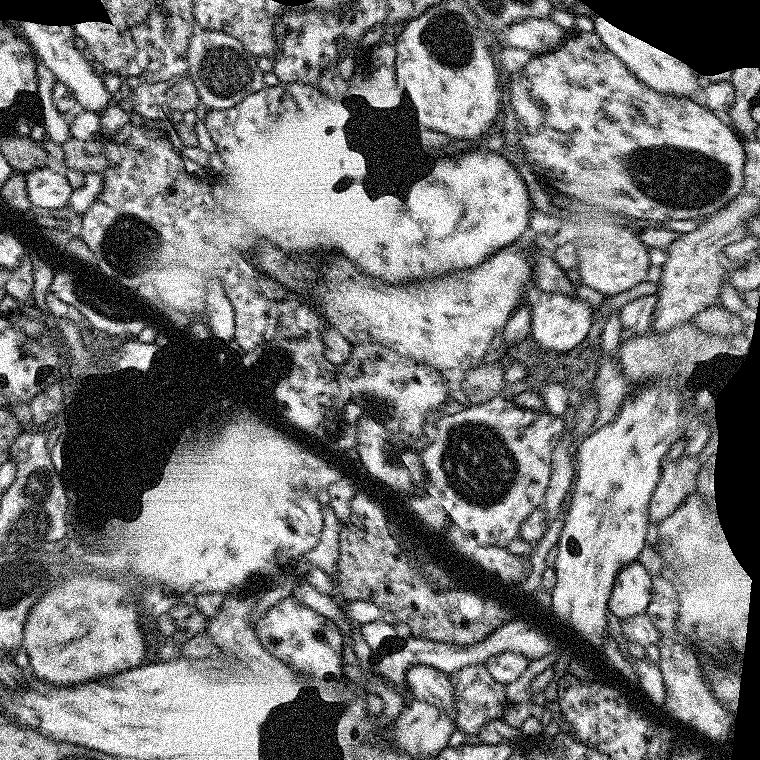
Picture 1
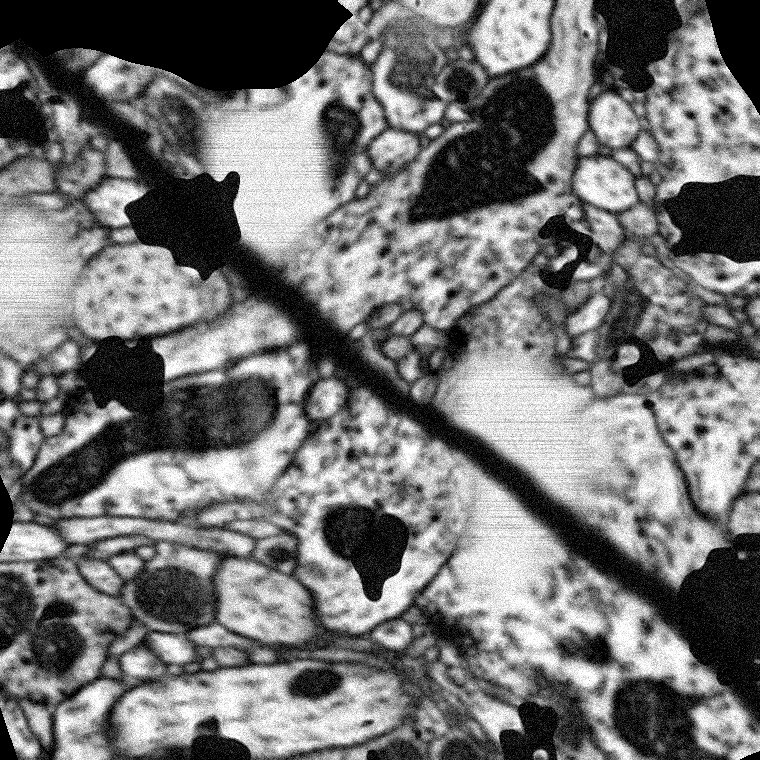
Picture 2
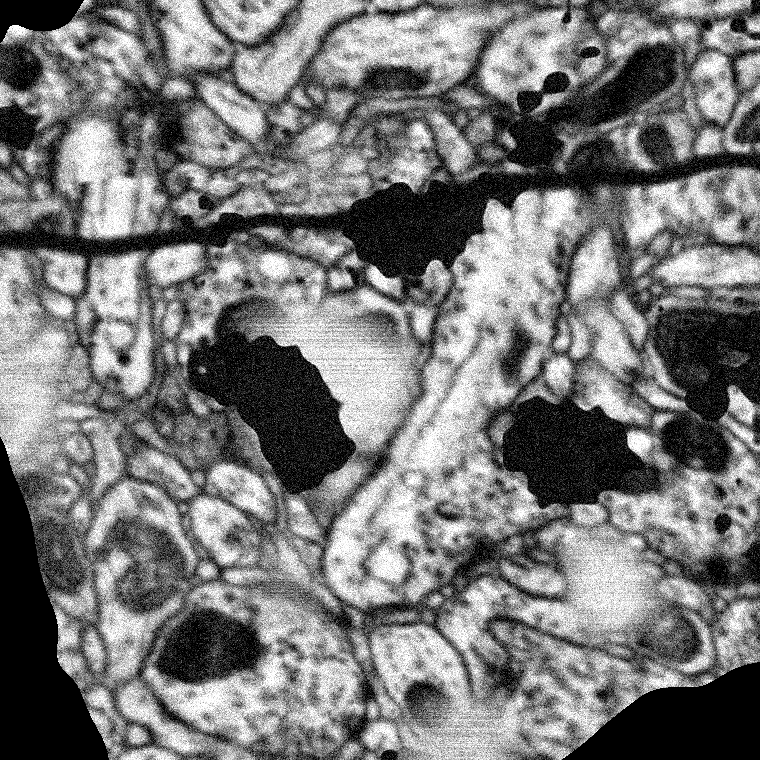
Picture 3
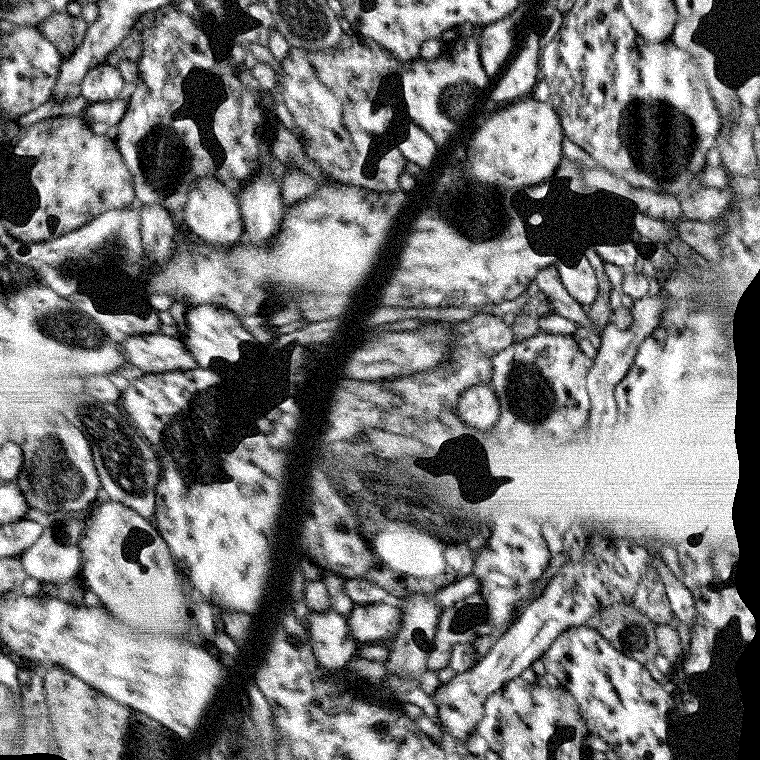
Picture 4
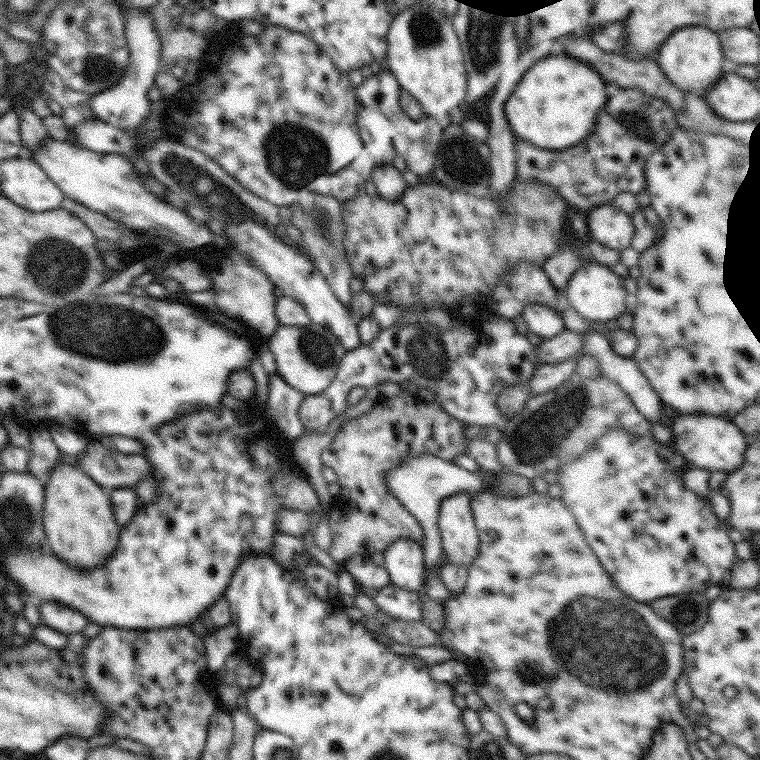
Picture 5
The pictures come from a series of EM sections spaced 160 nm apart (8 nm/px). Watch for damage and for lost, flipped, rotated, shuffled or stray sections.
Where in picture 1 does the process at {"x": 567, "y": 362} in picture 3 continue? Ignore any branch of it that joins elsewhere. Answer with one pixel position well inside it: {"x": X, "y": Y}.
{"x": 219, "y": 308}

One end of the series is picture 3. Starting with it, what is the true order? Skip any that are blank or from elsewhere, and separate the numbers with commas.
3, 1, 4, 2, 5

